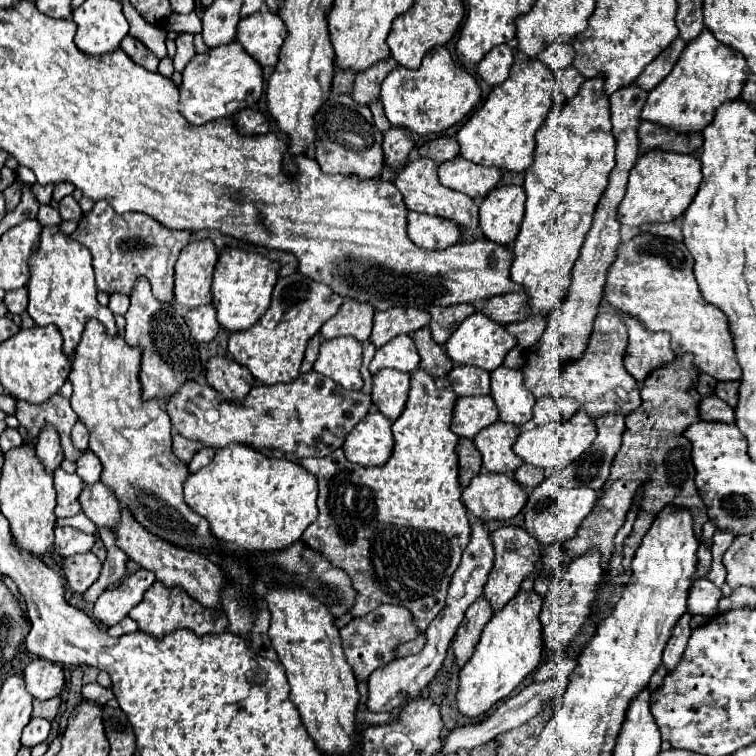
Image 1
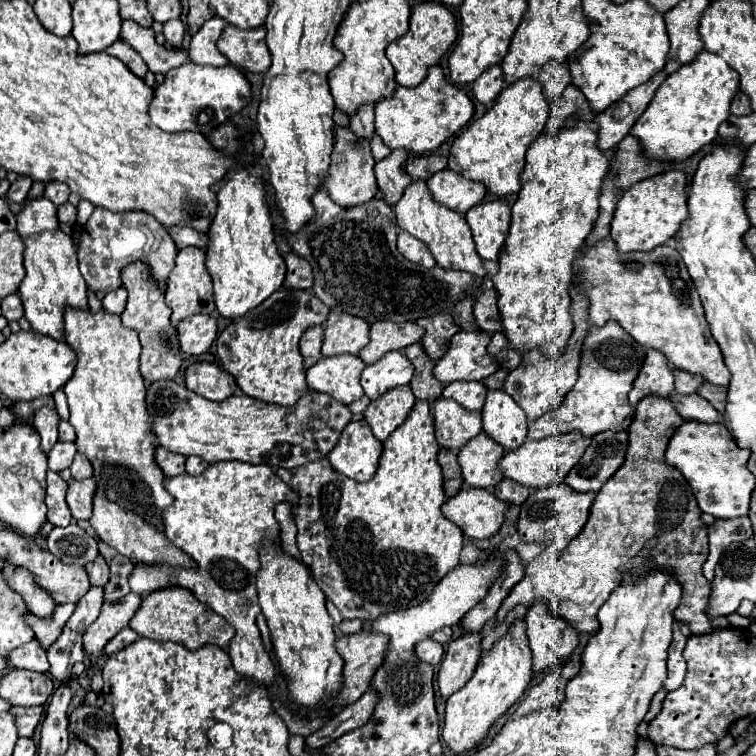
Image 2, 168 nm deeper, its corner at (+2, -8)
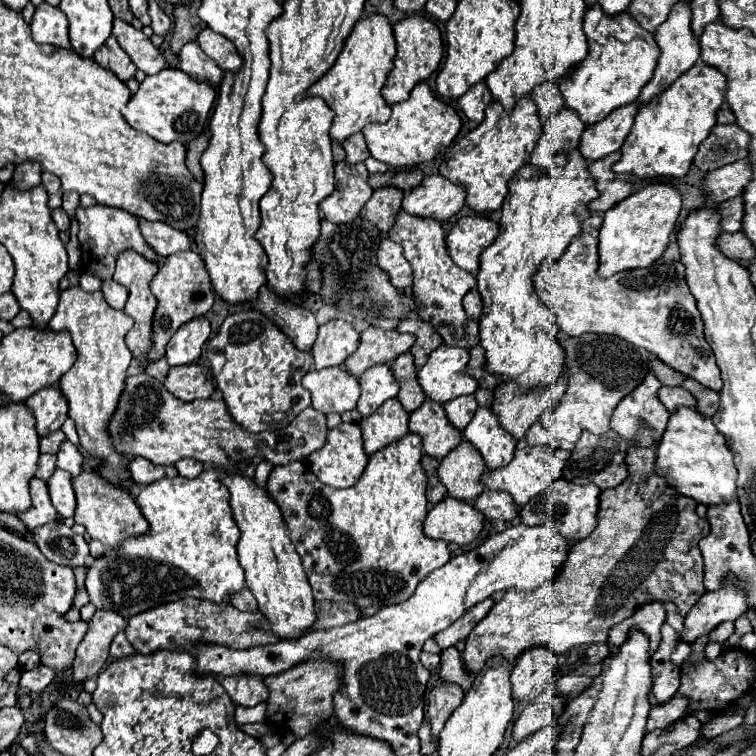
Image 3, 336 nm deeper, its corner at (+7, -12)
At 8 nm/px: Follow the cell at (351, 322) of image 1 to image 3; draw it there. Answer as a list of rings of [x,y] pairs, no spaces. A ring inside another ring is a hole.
[[[331,320],[319,328],[319,336],[311,348],[315,368],[341,366],[359,346],[359,332],[345,320]]]

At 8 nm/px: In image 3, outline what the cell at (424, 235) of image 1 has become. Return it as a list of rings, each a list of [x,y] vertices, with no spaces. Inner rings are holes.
[[[383,238],[377,250],[377,266],[387,272],[391,284],[403,292],[405,288],[411,286],[413,282],[413,270],[409,266],[409,262],[403,256],[403,248],[399,248],[399,244],[395,244],[389,238]]]

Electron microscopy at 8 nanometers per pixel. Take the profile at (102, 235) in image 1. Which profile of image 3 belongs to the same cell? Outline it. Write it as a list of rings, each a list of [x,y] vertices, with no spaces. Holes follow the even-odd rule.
[[[95,204],[91,208],[83,208],[77,206],[75,212],[77,220],[79,220],[79,244],[81,244],[81,258],[83,258],[83,268],[93,272],[95,276],[99,276],[101,280],[109,280],[113,278],[115,272],[115,260],[117,254],[133,248],[139,254],[143,254],[145,258],[157,262],[157,254],[147,246],[147,242],[141,236],[139,230],[139,220],[135,216],[131,216],[129,212],[123,212],[119,208],[111,208],[111,206],[101,206]]]

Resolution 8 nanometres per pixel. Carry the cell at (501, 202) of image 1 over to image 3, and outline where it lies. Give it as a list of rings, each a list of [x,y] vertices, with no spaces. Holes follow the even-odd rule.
[[[463,216],[445,236],[447,254],[459,268],[477,272],[479,254],[495,240],[497,232],[499,224],[495,224],[487,216]]]

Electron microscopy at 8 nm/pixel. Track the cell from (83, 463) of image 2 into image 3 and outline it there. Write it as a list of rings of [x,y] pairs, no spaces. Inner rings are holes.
[[[65,440],[57,452],[57,468],[67,470],[71,476],[77,476],[83,468],[83,462],[85,458],[81,456],[81,452],[69,440]]]

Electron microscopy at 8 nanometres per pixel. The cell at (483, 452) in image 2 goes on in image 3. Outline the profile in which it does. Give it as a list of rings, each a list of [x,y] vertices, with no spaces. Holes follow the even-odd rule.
[[[461,440],[457,448],[453,448],[437,468],[437,476],[447,488],[449,496],[457,500],[475,500],[479,492],[483,492],[481,474],[485,466],[475,448],[467,440]]]

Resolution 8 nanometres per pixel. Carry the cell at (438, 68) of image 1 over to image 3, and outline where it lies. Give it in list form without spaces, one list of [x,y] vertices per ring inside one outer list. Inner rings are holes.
[[[421,82],[411,90],[405,102],[393,106],[393,114],[387,124],[369,124],[363,130],[363,136],[369,154],[375,160],[391,168],[413,168],[421,162],[433,160],[439,150],[447,148],[455,140],[459,130],[461,130],[461,118],[457,116],[457,112],[449,104],[433,96],[427,82]]]

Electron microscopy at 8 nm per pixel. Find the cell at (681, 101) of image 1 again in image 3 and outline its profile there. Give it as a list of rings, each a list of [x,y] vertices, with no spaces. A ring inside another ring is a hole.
[[[697,62],[689,72],[679,76],[665,92],[653,98],[635,116],[633,128],[621,146],[621,160],[613,164],[613,172],[633,176],[635,180],[651,178],[683,178],[693,162],[699,144],[711,134],[717,122],[717,108],[723,104],[725,76],[715,68]]]

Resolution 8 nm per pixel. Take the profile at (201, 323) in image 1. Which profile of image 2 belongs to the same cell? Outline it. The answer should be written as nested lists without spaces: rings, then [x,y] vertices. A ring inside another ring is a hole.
[[[188,316],[184,322],[178,324],[178,340],[180,340],[180,350],[186,354],[204,354],[212,342],[216,340],[218,326],[214,316]]]

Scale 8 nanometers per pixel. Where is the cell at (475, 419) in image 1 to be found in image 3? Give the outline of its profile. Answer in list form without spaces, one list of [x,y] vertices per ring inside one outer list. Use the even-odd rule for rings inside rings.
[[[425,400],[417,410],[411,412],[409,432],[421,436],[423,452],[437,460],[445,458],[451,448],[463,440],[463,434],[457,428],[451,428],[443,406],[431,400]]]

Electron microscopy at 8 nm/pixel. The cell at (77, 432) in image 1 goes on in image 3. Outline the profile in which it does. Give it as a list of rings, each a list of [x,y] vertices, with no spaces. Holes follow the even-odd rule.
[[[41,454],[39,456],[39,464],[37,464],[35,478],[49,480],[51,474],[53,474],[53,470],[55,470],[55,454]]]

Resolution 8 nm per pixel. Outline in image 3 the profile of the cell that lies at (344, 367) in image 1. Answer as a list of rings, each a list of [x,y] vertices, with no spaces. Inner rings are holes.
[[[339,366],[307,372],[303,376],[303,386],[313,396],[311,406],[323,414],[353,410],[361,394],[357,380]]]

